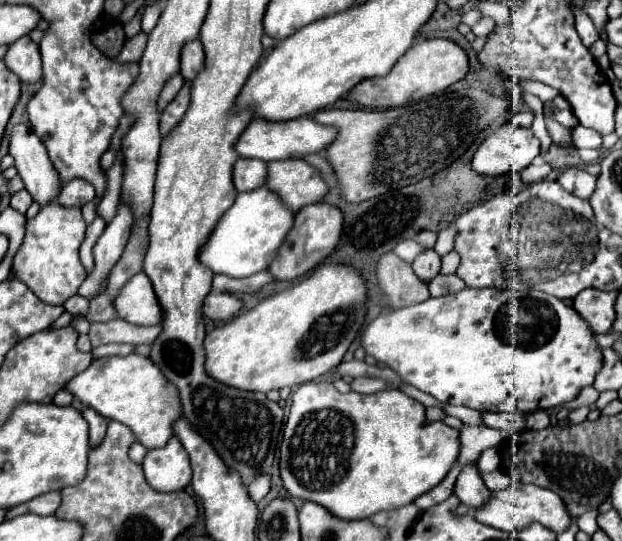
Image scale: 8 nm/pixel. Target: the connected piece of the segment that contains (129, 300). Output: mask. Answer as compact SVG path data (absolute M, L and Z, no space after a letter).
M145 273L133 275L113 299L119 319L135 325L157 325L161 321L161 307L153 293L151 281Z

